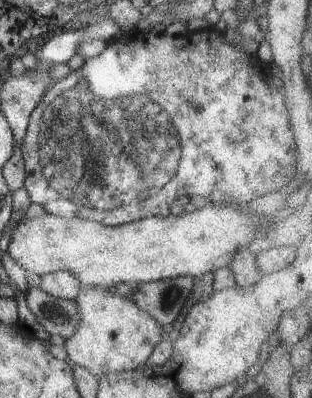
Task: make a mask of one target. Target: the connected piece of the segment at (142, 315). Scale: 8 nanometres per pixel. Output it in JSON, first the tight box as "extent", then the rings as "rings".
{"extent":[65,287,168,378],"rings":[[[88,287],[75,298],[78,303],[81,320],[77,331],[65,342],[67,354],[76,365],[85,366],[100,378],[103,374],[114,371],[129,371],[144,365],[156,344],[162,340],[161,333],[168,329],[163,327],[154,317],[140,310],[131,298],[121,297],[112,292],[110,288]]]}

